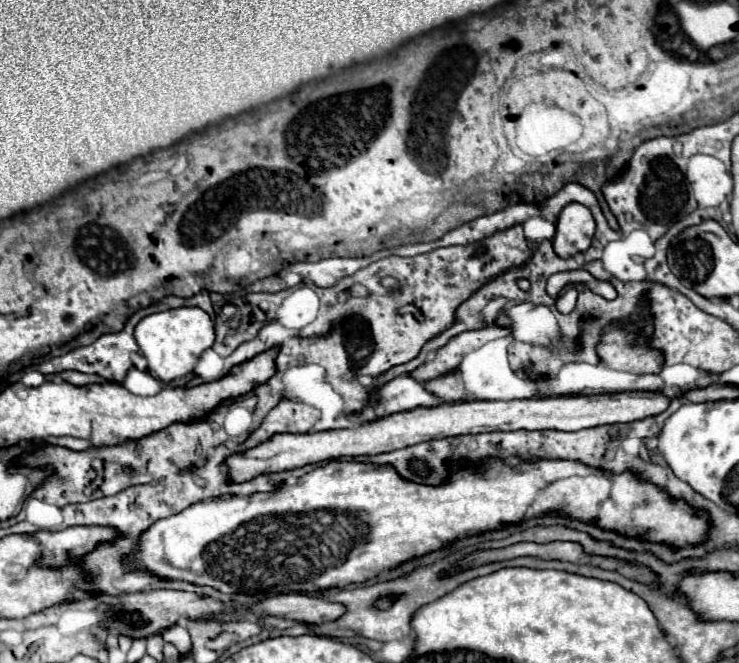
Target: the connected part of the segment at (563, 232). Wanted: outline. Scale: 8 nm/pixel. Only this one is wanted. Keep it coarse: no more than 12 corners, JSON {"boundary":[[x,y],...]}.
{"boundary":[[566,204],[556,224],[554,252],[588,250],[596,228],[586,206]]}

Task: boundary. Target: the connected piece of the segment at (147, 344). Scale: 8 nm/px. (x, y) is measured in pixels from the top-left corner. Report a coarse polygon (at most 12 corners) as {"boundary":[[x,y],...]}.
{"boundary":[[204,310],[144,316],[134,338],[148,370],[170,382],[214,344]]}

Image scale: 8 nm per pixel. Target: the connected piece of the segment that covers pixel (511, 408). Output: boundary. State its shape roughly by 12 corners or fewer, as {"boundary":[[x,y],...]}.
{"boundary":[[662,392],[474,400],[350,430],[274,434],[224,458],[228,484],[340,456],[494,430],[634,422]]}

